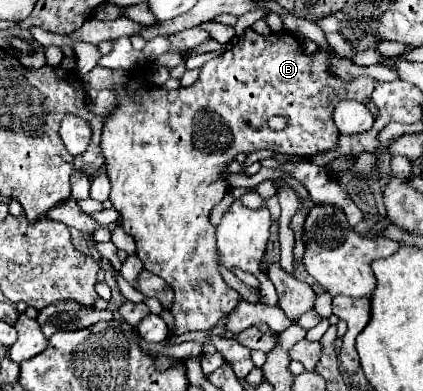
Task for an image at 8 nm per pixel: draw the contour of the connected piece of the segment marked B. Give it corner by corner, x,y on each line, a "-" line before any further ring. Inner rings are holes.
248,29
234,49
214,57
212,63
208,61
202,65
200,77
190,87
170,90
154,83
144,83
134,91
128,83
116,83
112,87
118,97
118,105
106,115
100,139
106,173
112,183
110,201
122,215
122,229
134,237
136,255
142,259
144,269
166,279
174,289
174,305
170,311
176,327
172,335
208,331
240,301
240,295
218,275
216,229
208,221
212,207
230,191
230,183
224,179
226,167
238,153
260,149
272,149
276,153
296,157
334,149
340,137
332,119
334,107
342,99
364,103
372,95
374,85
376,81
370,77
344,83
328,67
326,51
316,51
308,57
304,55
300,41
290,33
272,33
264,37
-
274,115
288,119
284,131
272,131
268,127
268,119

